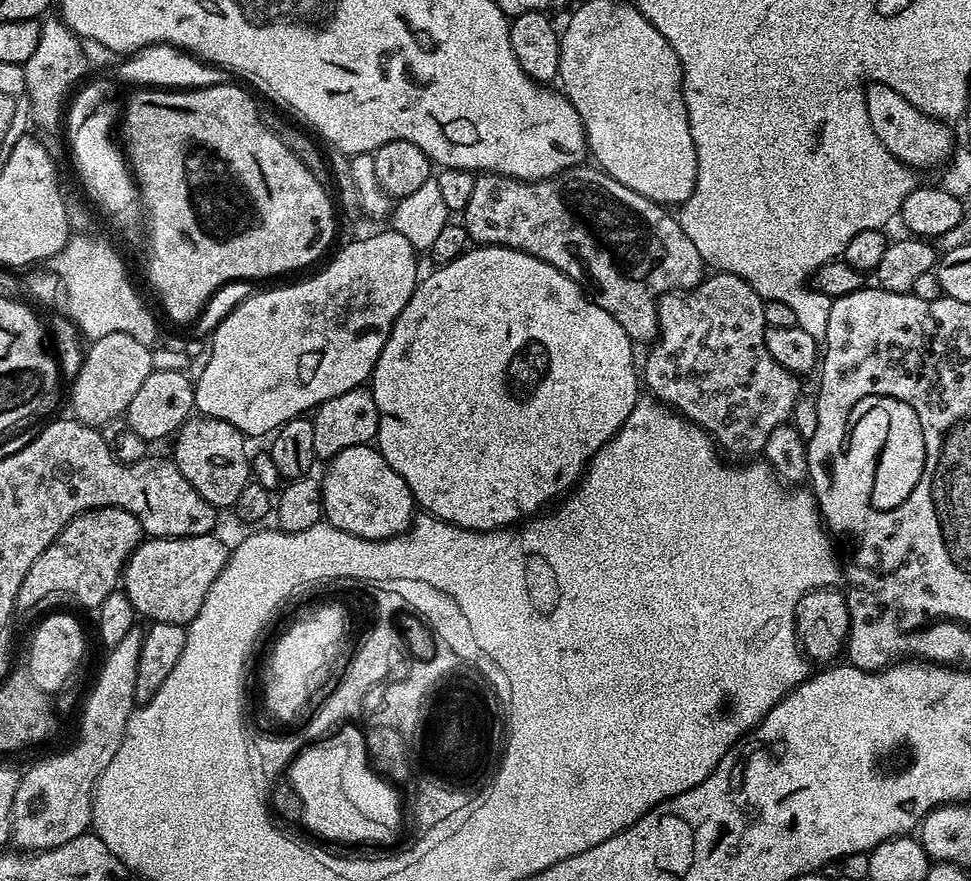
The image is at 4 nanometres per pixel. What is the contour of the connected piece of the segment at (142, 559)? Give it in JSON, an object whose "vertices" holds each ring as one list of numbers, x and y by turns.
{"vertices":[[219,535,187,536,186,538,145,539,128,557,128,563,122,573,122,590,130,598,132,607,148,622,170,622,171,624,189,625,192,619,202,610,202,602,206,602,206,594,210,594,210,586,222,574,230,555,229,545,219,540]]}

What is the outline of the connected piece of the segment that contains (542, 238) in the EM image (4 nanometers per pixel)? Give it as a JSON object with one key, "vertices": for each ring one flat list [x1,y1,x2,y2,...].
{"vertices":[[577,166,566,168,545,180,515,180,495,174,477,175,470,202,466,202,462,223,469,241,480,246,500,244,530,254,570,277,602,306,622,330,637,345,647,345,660,335,660,319,656,305,668,292,686,292,696,288,706,275,702,254,694,242,686,238,679,219,667,207,622,186,599,167]]}

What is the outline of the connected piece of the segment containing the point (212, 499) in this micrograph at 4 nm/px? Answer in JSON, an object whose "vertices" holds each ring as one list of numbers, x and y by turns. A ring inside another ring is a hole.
{"vertices":[[196,414,184,421,175,433,175,440,174,463,182,478,186,478,186,482,190,482,190,486,194,486,194,490,198,490,198,494,202,494,202,498,206,498,206,502,213,504,217,510,235,509,238,494,242,494,244,487,250,483,250,451,244,445,244,433,230,422]]}

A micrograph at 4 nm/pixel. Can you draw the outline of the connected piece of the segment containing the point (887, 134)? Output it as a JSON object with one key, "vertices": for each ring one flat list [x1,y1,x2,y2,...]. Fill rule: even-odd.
{"vertices":[[871,83,864,89,864,101,866,110,870,114,870,122,874,126,874,134,878,134,878,142,894,154,894,158,903,160,905,165,912,164,936,164,945,159,944,151,948,148,947,123,941,122,925,112,919,112,902,94,895,92,885,84]]}

